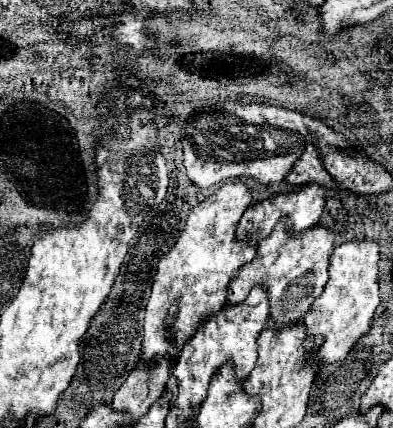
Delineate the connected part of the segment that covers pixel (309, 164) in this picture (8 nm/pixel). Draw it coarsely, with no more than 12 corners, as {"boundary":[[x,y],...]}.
{"boundary":[[305,148],[285,182],[305,186],[315,182],[337,188],[325,172],[317,148]]}

